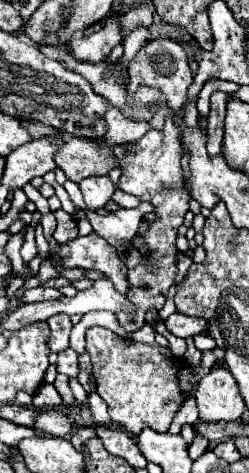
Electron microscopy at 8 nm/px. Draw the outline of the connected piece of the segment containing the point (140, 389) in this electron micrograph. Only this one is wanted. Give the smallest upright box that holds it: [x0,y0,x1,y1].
[85,327,219,435]

